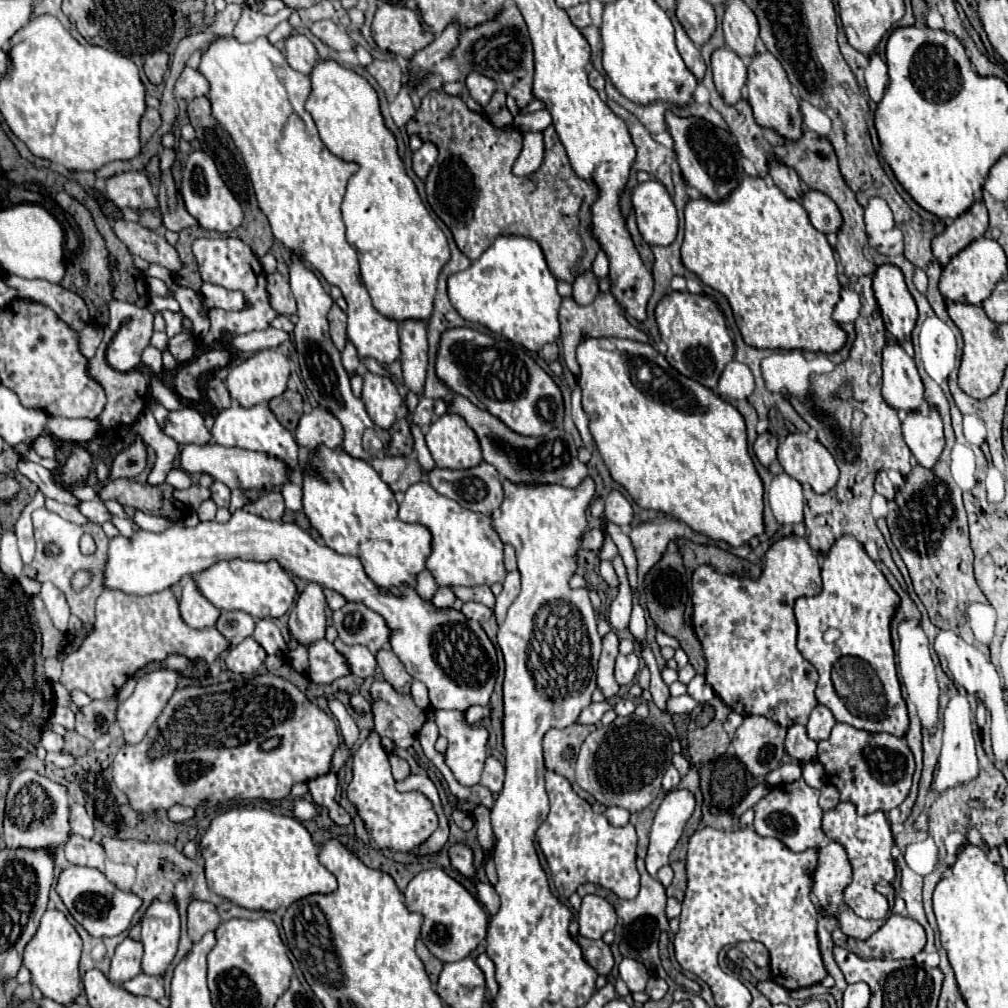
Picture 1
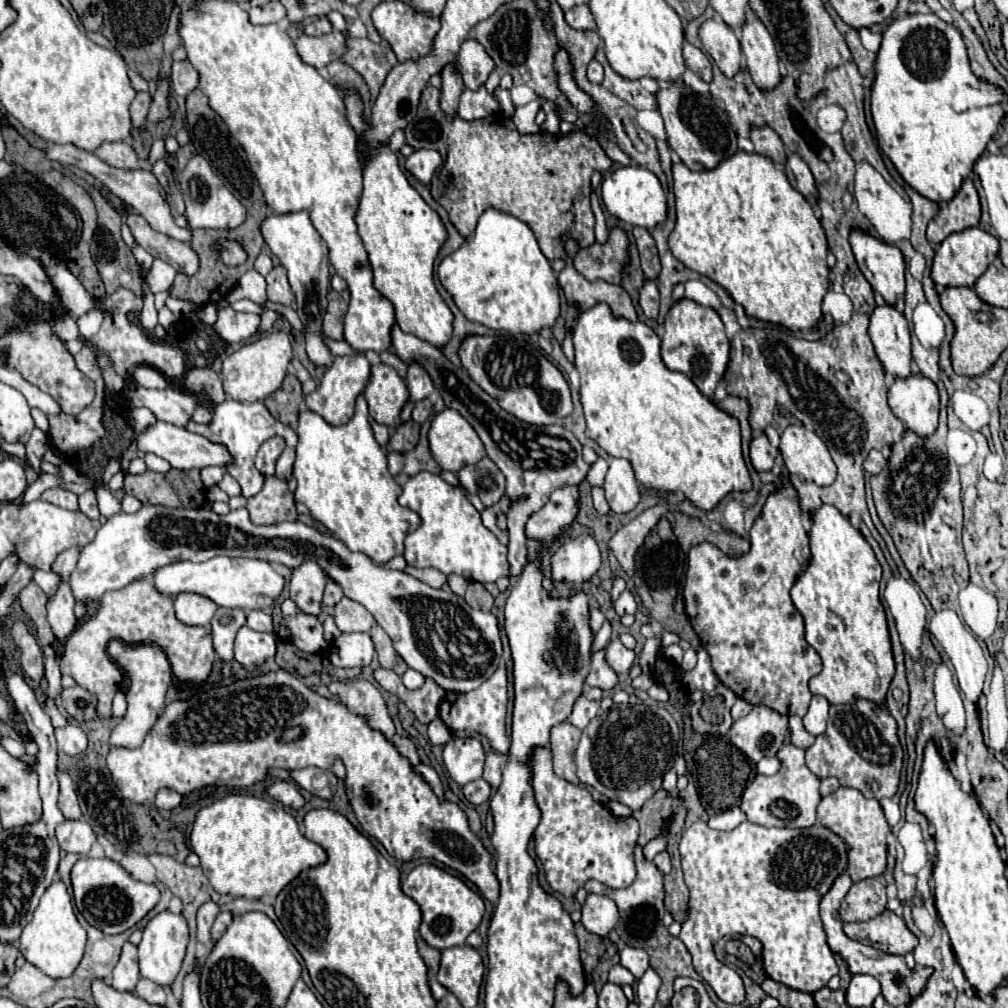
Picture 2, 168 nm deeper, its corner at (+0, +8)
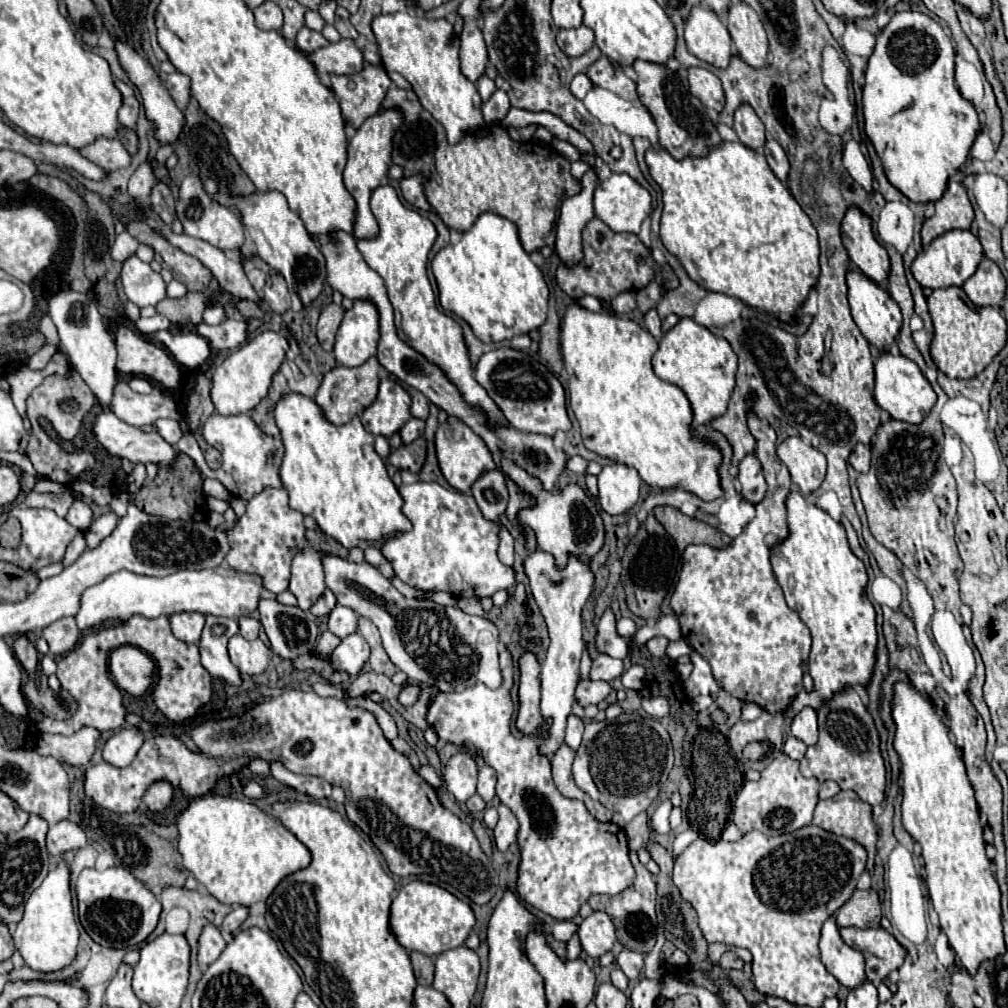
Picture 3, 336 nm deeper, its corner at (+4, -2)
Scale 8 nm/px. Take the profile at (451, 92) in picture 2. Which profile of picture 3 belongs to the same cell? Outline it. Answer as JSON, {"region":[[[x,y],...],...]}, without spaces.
{"region":[[[401,11],[393,15],[377,15],[373,19],[373,33],[379,45],[379,53],[387,71],[401,73],[417,93],[423,109],[427,109],[447,131],[449,143],[459,143],[465,133],[475,127],[485,125],[481,107],[483,101],[477,93],[477,87],[461,73],[459,67],[459,37],[453,35],[453,25],[447,19],[427,19],[417,11]]]}

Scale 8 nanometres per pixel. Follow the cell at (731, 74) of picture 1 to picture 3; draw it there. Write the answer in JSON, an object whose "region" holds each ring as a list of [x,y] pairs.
{"region":[[[697,5],[685,19],[685,43],[705,63],[727,67],[731,59],[731,35],[721,17],[709,7]]]}

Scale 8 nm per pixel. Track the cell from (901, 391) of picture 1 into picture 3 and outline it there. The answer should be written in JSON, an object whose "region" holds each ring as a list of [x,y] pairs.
{"region":[[[859,269],[847,271],[847,287],[849,287],[847,297],[849,297],[853,321],[857,323],[857,327],[861,329],[861,333],[869,343],[873,343],[879,351],[887,351],[895,343],[895,337],[901,329],[901,309],[897,307],[895,299],[889,295],[889,291],[883,285],[871,281]]]}

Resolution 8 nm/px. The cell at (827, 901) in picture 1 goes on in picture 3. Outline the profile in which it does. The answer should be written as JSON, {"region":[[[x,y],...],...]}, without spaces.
{"region":[[[829,917],[823,925],[819,949],[823,965],[841,985],[853,989],[865,981],[863,955],[841,939],[835,917]]]}

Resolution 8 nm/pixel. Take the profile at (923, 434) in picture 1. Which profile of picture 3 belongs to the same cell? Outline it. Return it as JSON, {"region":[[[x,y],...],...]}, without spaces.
{"region":[[[893,349],[893,351],[881,351],[875,359],[875,401],[893,419],[907,423],[921,423],[925,413],[929,413],[931,407],[935,405],[937,395],[931,389],[929,381],[923,377],[917,363],[913,363],[911,359]]]}

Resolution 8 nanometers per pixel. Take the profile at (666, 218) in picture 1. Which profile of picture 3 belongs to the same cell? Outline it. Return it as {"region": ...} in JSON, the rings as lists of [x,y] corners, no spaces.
{"region":[[[613,173],[593,193],[595,215],[613,231],[639,233],[641,221],[651,213],[651,195],[625,173]]]}

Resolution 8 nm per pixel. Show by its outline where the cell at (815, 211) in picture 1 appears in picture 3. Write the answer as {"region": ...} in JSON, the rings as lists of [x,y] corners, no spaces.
{"region":[[[767,139],[763,151],[765,151],[765,157],[767,157],[767,163],[769,163],[771,171],[773,171],[783,183],[787,183],[789,161],[787,161],[787,155],[785,155],[783,147],[781,147],[775,139]]]}

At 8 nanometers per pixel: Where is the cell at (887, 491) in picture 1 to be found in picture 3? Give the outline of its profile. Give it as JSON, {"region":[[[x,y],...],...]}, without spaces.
{"region":[[[857,443],[857,447],[853,447],[853,451],[849,455],[849,463],[857,471],[867,471],[869,469],[869,461],[871,461],[871,451],[863,443]]]}

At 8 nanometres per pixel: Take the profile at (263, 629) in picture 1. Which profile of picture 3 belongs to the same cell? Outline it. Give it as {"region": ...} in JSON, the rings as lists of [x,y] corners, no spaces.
{"region":[[[241,617],[239,619],[239,635],[245,639],[257,639],[261,623],[255,617]]]}

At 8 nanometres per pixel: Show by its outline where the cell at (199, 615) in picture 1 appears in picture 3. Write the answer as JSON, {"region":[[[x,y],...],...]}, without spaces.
{"region":[[[177,613],[169,617],[173,635],[185,643],[199,643],[203,625],[205,625],[205,615],[201,613]]]}

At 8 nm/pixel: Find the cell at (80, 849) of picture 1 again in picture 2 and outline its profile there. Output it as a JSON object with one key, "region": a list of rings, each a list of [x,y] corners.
{"region":[[[63,821],[57,827],[57,841],[67,853],[89,855],[93,843],[97,841],[97,835],[87,821]]]}

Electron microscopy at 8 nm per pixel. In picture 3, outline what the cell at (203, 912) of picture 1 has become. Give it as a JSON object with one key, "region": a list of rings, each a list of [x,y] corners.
{"region":[[[207,925],[199,937],[199,965],[209,967],[213,961],[217,961],[217,957],[223,953],[223,949],[227,947],[221,931],[213,925]]]}

